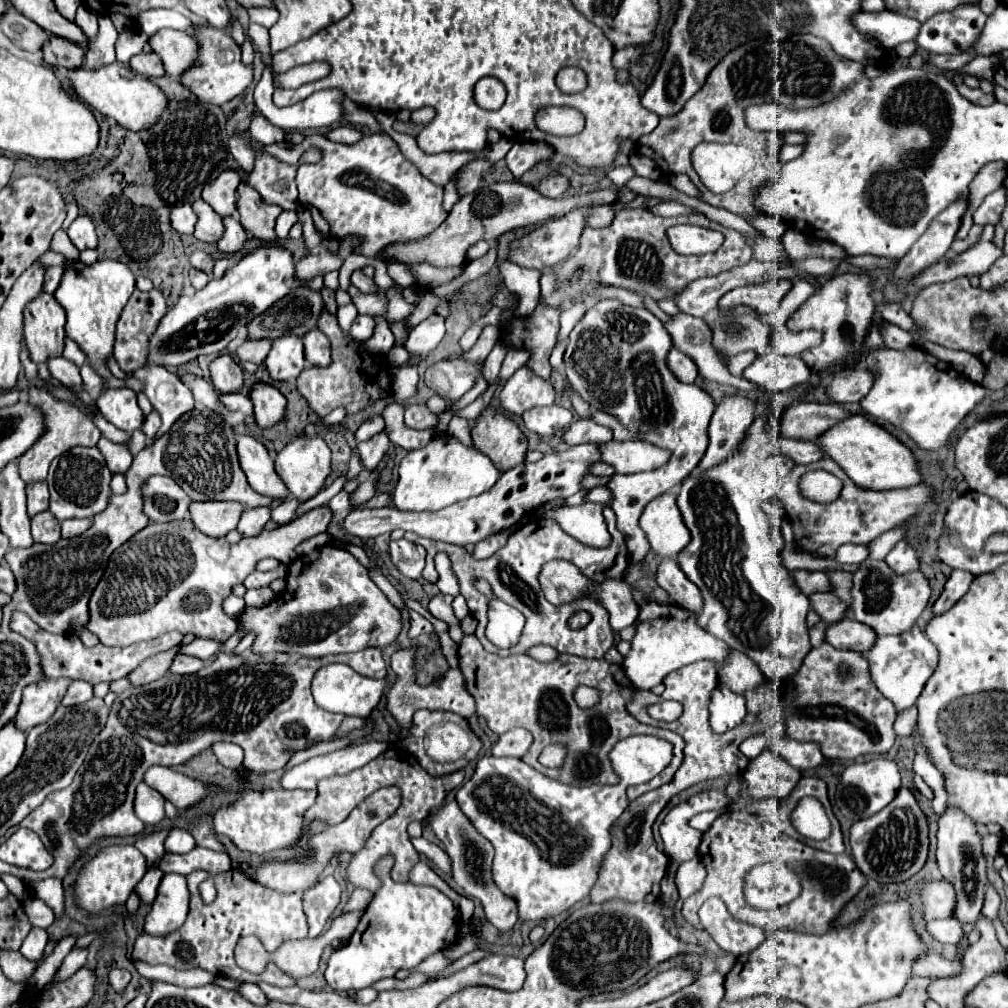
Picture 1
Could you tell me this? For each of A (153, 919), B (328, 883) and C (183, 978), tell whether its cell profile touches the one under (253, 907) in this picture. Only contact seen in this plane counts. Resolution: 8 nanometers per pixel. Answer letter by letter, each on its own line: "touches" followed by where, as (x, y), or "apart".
A: touches (184, 919)
B: touches (305, 914)
C: touches (176, 968)

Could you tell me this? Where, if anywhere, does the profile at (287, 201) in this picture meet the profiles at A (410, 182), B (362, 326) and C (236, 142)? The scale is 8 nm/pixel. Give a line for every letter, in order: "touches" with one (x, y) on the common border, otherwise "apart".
A: touches (288, 164)
B: apart
C: touches (253, 158)

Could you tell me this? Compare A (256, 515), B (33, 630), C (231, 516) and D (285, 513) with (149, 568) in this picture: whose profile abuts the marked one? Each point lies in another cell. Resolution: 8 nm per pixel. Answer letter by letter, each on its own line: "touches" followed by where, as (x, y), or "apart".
A: touches (253, 535)
B: touches (139, 640)
C: touches (202, 531)
D: touches (288, 522)

